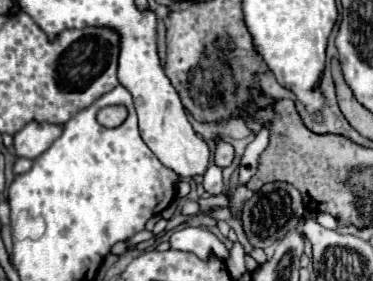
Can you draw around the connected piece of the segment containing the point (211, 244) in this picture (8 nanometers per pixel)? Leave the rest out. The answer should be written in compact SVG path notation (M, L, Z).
M180 228L170 234L170 248L174 250L184 250L184 252L194 252L198 258L208 258L208 254L216 254L222 260L228 260L228 250L226 246L210 232L204 228Z

